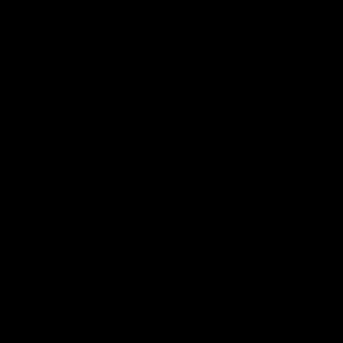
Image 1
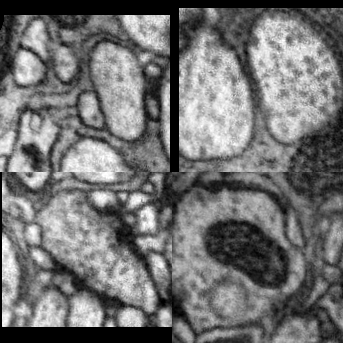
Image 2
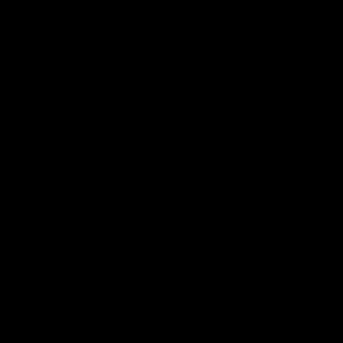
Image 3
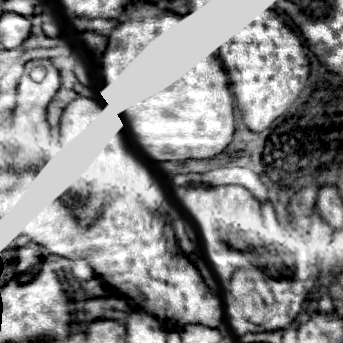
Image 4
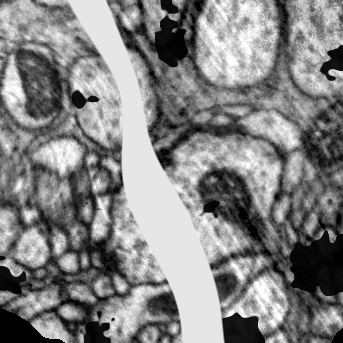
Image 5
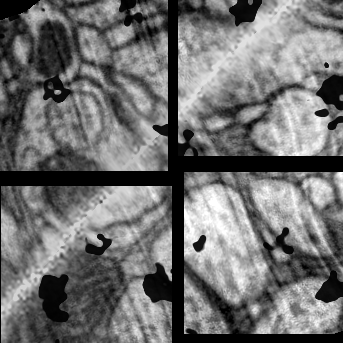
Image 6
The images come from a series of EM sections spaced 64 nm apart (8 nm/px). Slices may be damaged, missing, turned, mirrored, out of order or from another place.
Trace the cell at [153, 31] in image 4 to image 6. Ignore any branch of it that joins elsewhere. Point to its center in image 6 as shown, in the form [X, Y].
[214, 224]

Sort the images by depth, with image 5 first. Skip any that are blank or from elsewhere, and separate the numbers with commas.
5, 2, 4, 6

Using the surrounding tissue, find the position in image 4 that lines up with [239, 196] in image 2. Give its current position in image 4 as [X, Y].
[219, 188]

